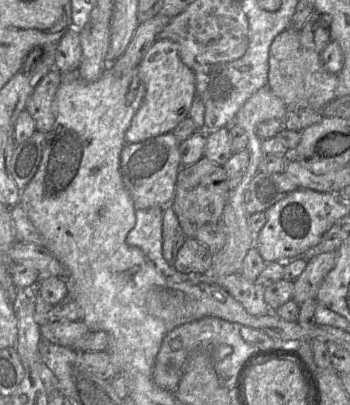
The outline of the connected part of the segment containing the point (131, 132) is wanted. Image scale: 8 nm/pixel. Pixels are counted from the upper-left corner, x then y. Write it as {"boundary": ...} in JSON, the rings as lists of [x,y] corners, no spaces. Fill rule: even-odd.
{"boundary":[[[170,39],[157,40],[145,54],[138,70],[145,87],[145,96],[125,134],[126,144],[173,132],[176,126],[189,116],[196,96],[195,74],[183,63],[177,44]]]}

